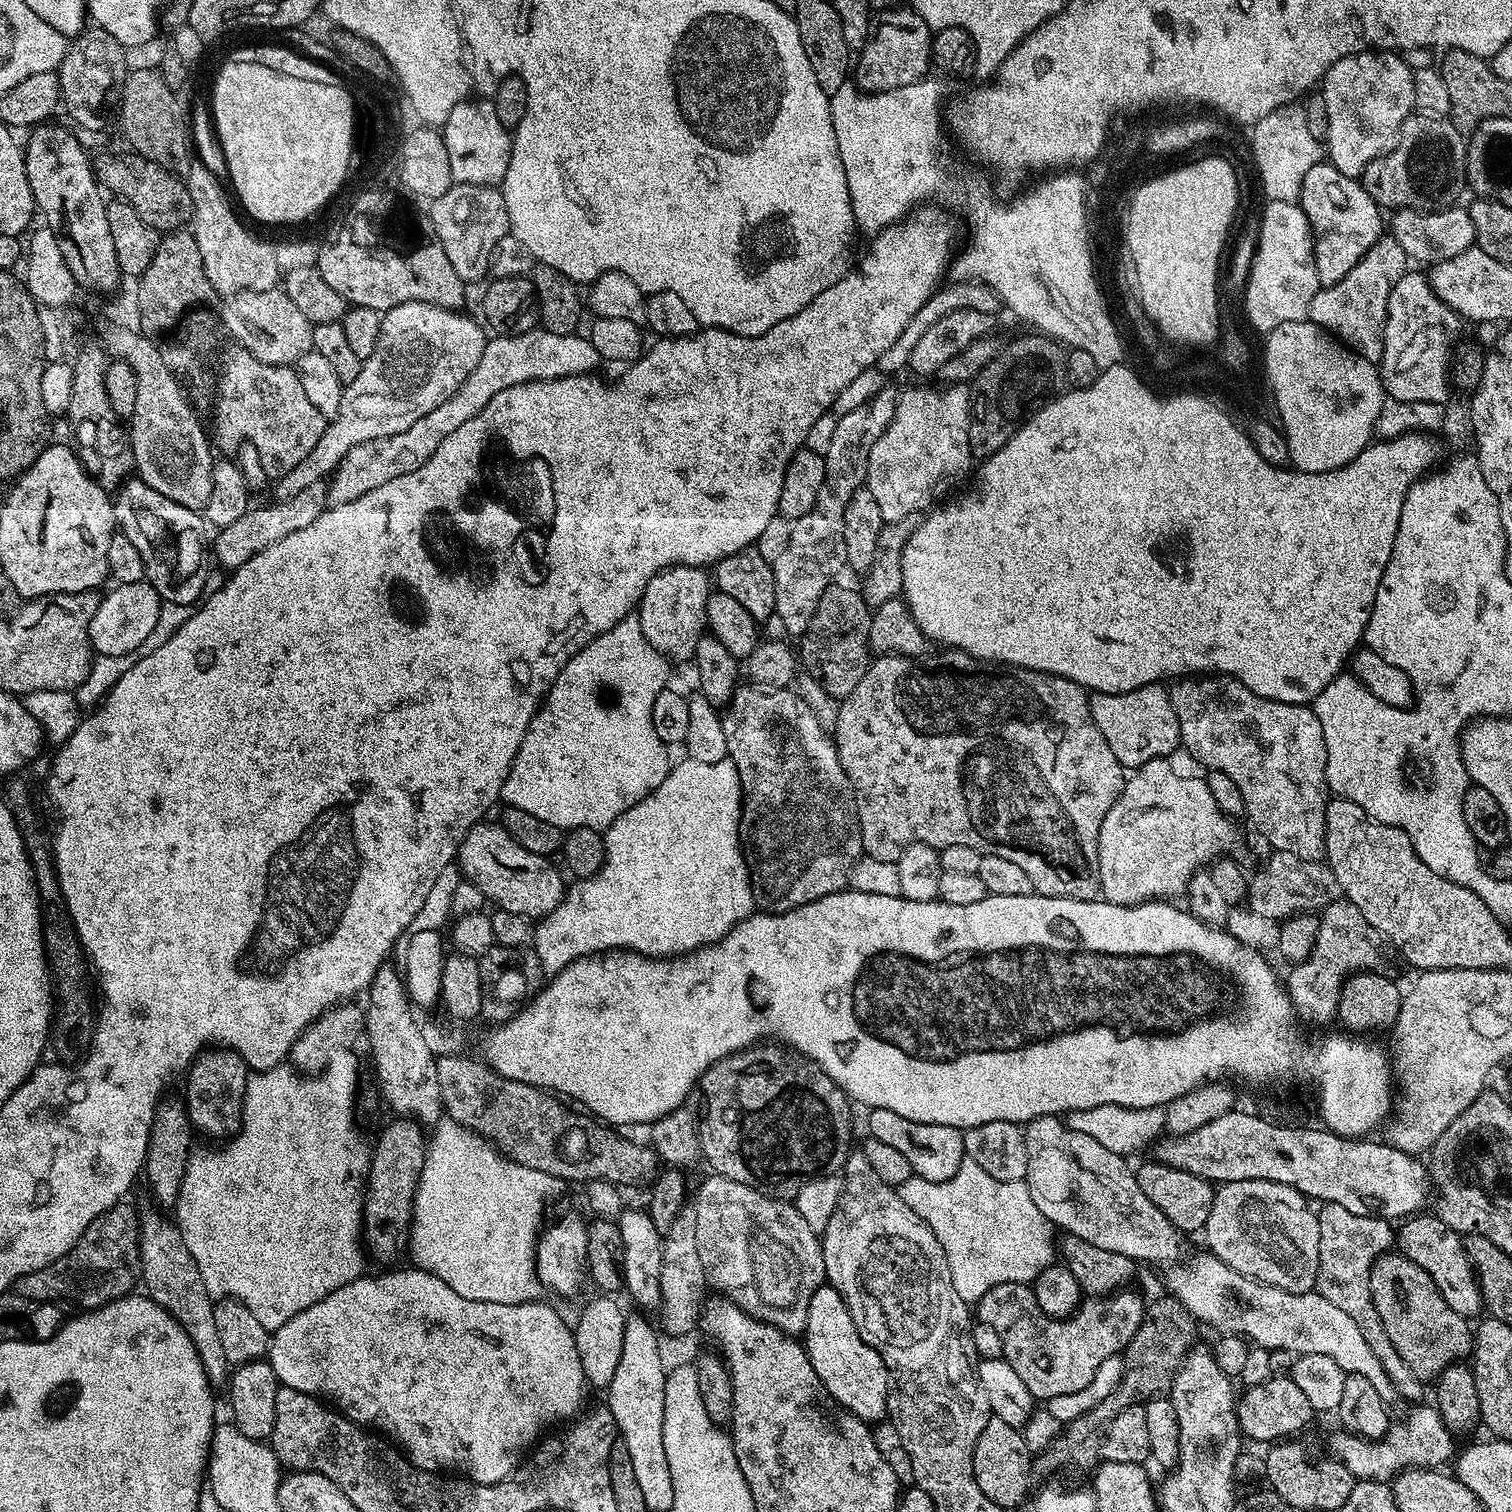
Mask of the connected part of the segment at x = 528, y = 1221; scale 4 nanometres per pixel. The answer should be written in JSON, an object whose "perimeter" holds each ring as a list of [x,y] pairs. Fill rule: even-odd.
{"perimeter":[[[441,1119],[440,1123],[431,1129],[430,1139],[426,1144],[424,1165],[412,1207],[412,1227],[408,1233],[407,1246],[410,1256],[412,1252],[411,1263],[424,1272],[434,1274],[434,1278],[442,1278],[442,1282],[446,1282],[446,1286],[450,1286],[450,1290],[454,1290],[454,1294],[462,1294],[462,1298],[470,1298],[474,1302],[527,1304],[535,1301],[539,1297],[536,1295],[542,1292],[542,1285],[536,1278],[536,1241],[542,1231],[542,1225],[545,1223],[544,1203],[554,1199],[559,1194],[560,1188],[562,1188],[562,1182],[558,1177],[509,1160],[489,1140],[483,1140],[476,1132],[471,1132],[466,1126],[453,1120]]]}

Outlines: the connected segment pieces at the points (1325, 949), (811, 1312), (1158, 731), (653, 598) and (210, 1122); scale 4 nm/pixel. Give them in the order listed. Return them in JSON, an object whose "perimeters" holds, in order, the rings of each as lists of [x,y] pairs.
{"perimeters":[[[[1343,898],[1335,900],[1324,907],[1319,913],[1319,917],[1320,925],[1318,926],[1318,938],[1314,942],[1314,950],[1310,954],[1310,958],[1306,958],[1301,964],[1295,965],[1291,969],[1292,973],[1289,974],[1288,980],[1286,976],[1286,987],[1288,997],[1292,999],[1292,1005],[1295,1006],[1301,1017],[1309,1016],[1310,1019],[1317,1020],[1320,1024],[1328,1024],[1331,1020],[1337,1019],[1336,1004],[1340,1000],[1340,986],[1349,976],[1358,972],[1373,972],[1395,977],[1398,956],[1384,936],[1378,930],[1374,930],[1374,926],[1370,926],[1370,922],[1366,922],[1362,910],[1358,910],[1358,906],[1354,906],[1349,900]]],[[[823,1286],[814,1292],[807,1311],[802,1343],[808,1351],[810,1366],[814,1366],[814,1374],[818,1374],[822,1386],[826,1386],[830,1395],[847,1412],[853,1412],[858,1419],[865,1422],[876,1422],[888,1416],[888,1393],[890,1391],[888,1369],[881,1365],[879,1354],[873,1352],[872,1347],[864,1343],[857,1333],[856,1323],[848,1315],[848,1305],[842,1302],[840,1291],[837,1288]]],[[[1163,683],[1147,684],[1122,694],[1093,692],[1088,705],[1092,721],[1106,738],[1106,746],[1114,750],[1114,758],[1126,770],[1139,770],[1146,762],[1165,759],[1181,747],[1178,714],[1170,706],[1168,688]]],[[[676,564],[663,572],[654,574],[646,586],[638,605],[638,619],[642,634],[654,650],[658,650],[669,661],[691,661],[696,655],[696,647],[705,635],[708,619],[706,602],[710,591],[710,576],[704,568],[689,564]]],[[[223,1046],[215,1050],[205,1050],[192,1062],[191,1068],[186,1073],[188,1080],[188,1096],[186,1095],[186,1107],[188,1117],[193,1129],[204,1136],[209,1136],[212,1142],[227,1142],[240,1131],[240,1124],[244,1120],[244,1095],[248,1085],[250,1069],[244,1063],[244,1059],[231,1048]]]]}

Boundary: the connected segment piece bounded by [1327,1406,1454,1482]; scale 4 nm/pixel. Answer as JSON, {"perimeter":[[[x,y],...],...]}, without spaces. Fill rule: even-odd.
{"perimeter":[[[1424,1406],[1413,1407],[1416,1409],[1412,1412],[1412,1425],[1393,1423],[1383,1440],[1364,1440],[1353,1432],[1339,1430],[1340,1432],[1329,1438],[1327,1451],[1332,1459],[1342,1462],[1342,1466],[1346,1466],[1346,1470],[1350,1470],[1352,1476],[1362,1480],[1388,1482],[1396,1473],[1406,1468],[1439,1469],[1448,1459],[1448,1463],[1453,1459],[1454,1432],[1440,1417],[1437,1407],[1420,1407]]]}

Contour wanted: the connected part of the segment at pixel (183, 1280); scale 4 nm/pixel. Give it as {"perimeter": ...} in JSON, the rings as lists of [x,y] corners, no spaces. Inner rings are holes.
{"perimeter":[[[155,1211],[140,1216],[142,1284],[148,1287],[145,1288],[147,1295],[158,1302],[158,1306],[165,1308],[179,1322],[182,1330],[186,1330],[186,1334],[190,1334],[190,1342],[194,1342],[194,1350],[198,1350],[198,1358],[202,1358],[202,1366],[213,1385],[223,1385],[229,1379],[230,1365],[226,1350],[222,1350],[222,1341],[218,1339],[218,1326],[214,1326],[214,1297],[206,1290],[206,1282],[202,1282],[198,1266],[190,1250],[186,1250],[186,1242],[182,1242],[179,1227],[171,1219],[164,1220],[163,1211]]]}

